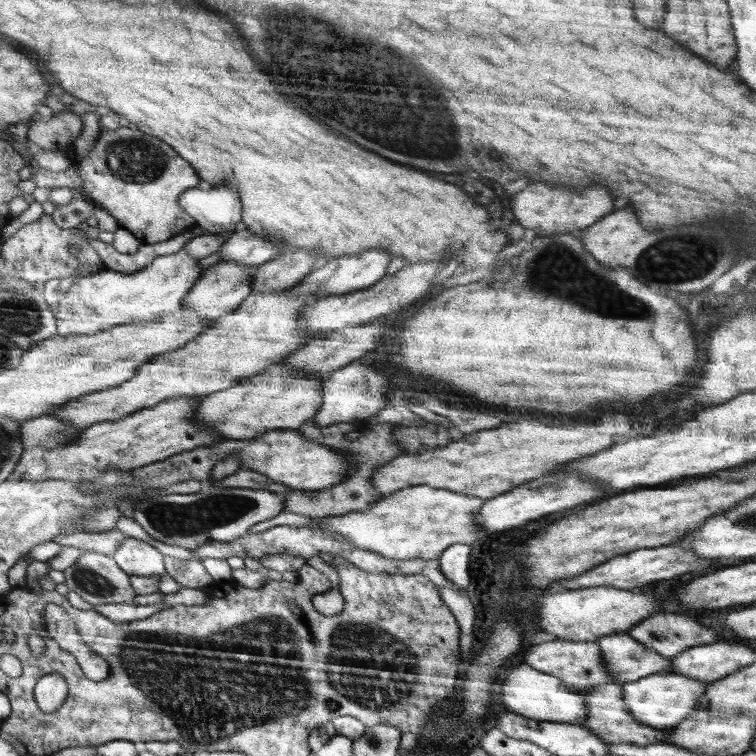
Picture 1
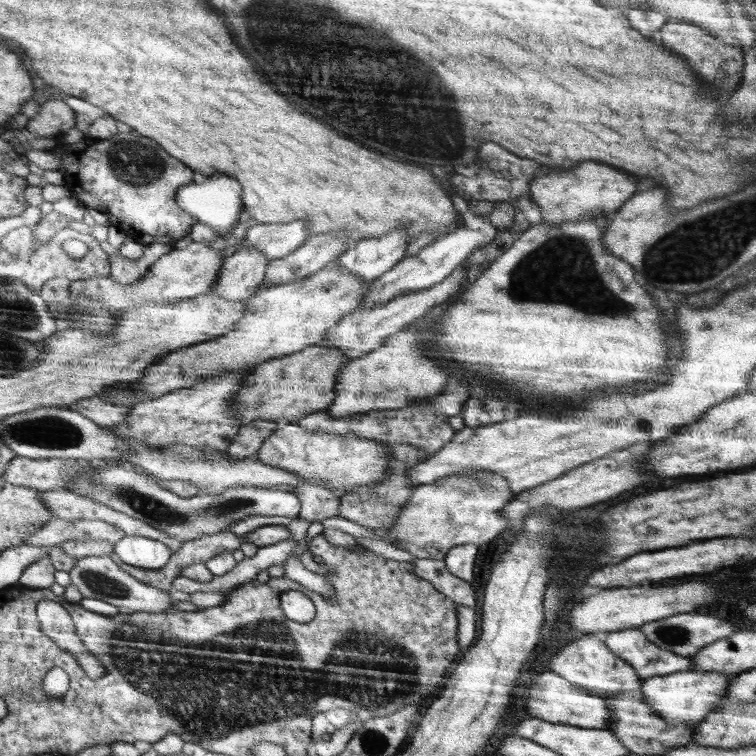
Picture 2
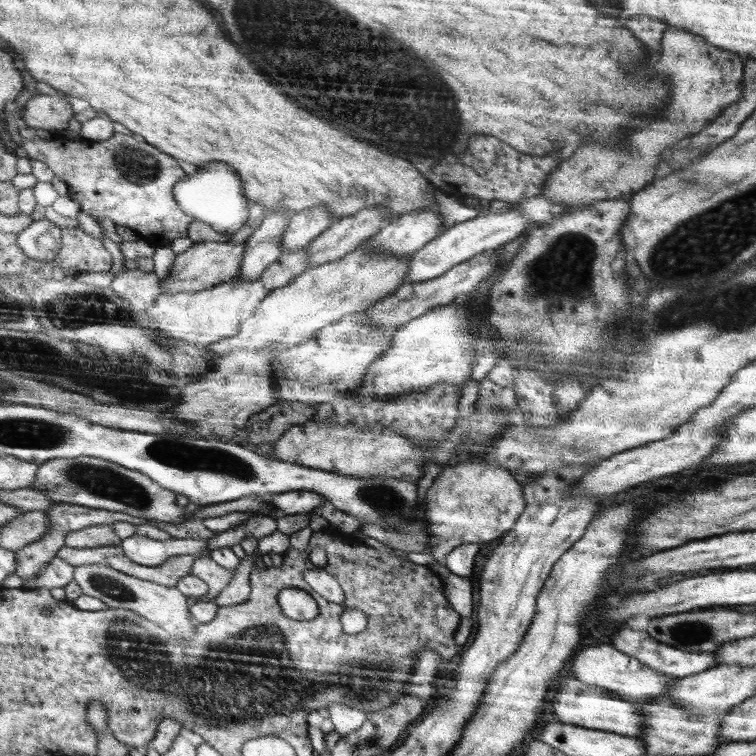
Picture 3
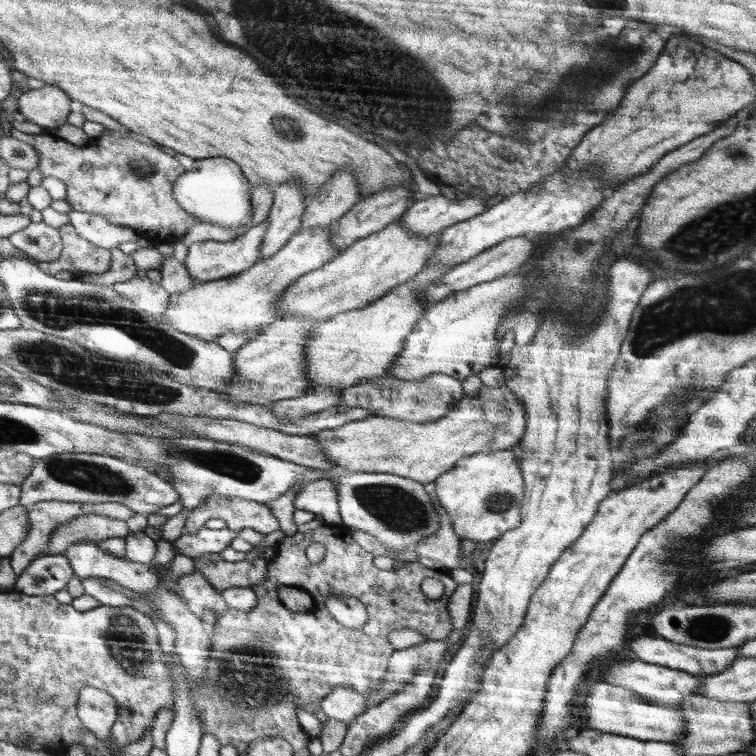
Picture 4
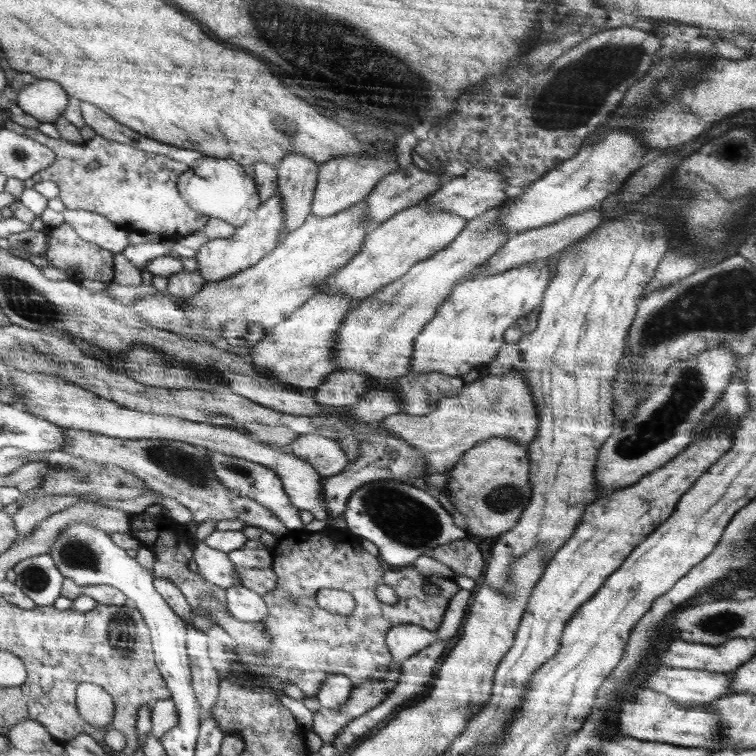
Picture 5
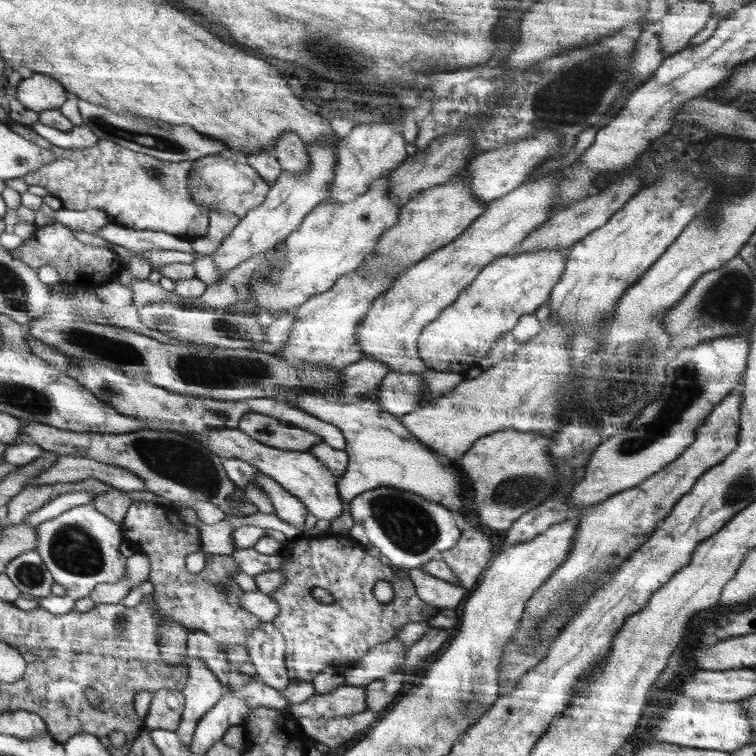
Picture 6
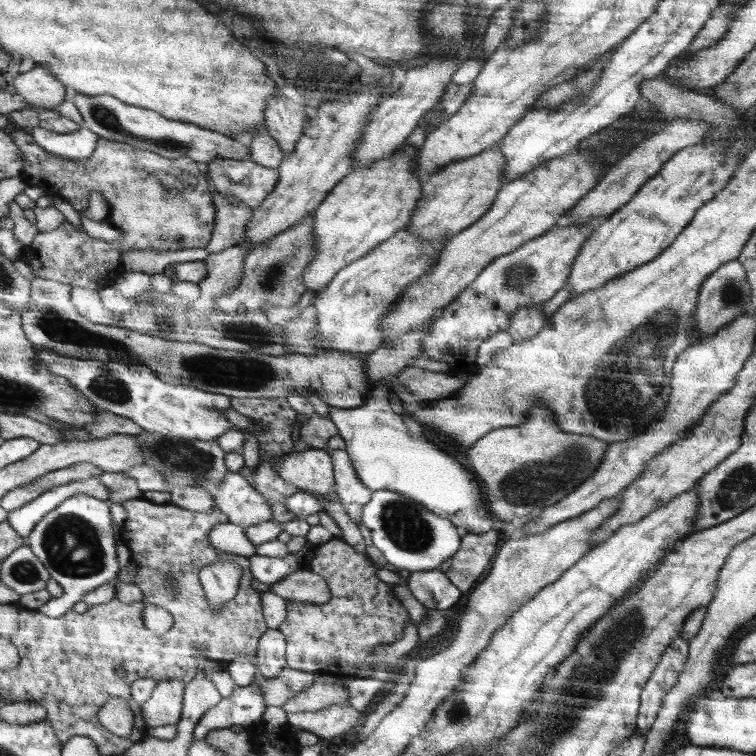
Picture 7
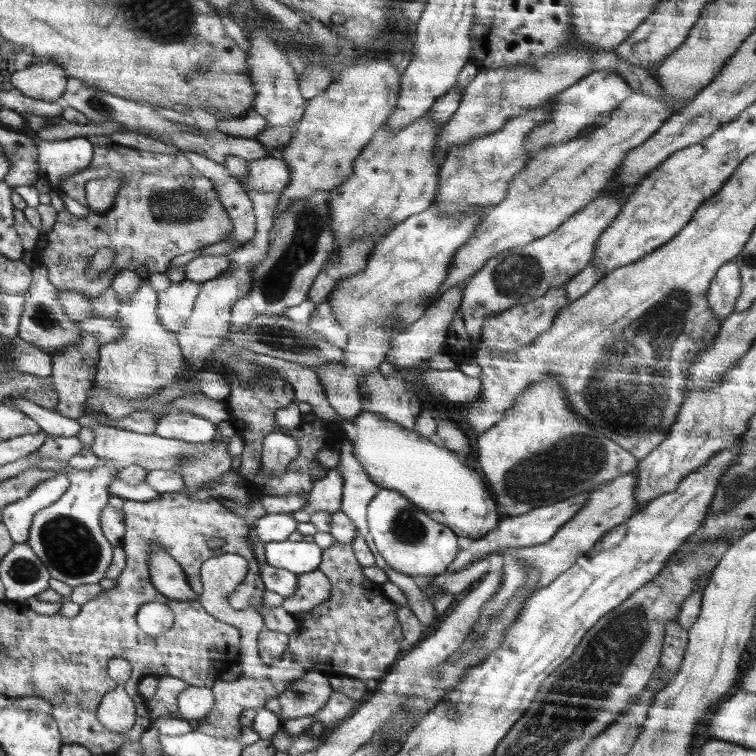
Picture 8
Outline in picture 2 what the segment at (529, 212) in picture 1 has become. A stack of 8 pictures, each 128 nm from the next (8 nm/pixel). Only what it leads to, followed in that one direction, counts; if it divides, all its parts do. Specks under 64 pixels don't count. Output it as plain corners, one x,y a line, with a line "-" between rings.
582,162
566,172
552,172
550,176
538,177
530,186
529,200
541,210
543,222
558,226
561,222
576,222
581,218
594,218
610,214
622,208
636,192
638,180
598,162

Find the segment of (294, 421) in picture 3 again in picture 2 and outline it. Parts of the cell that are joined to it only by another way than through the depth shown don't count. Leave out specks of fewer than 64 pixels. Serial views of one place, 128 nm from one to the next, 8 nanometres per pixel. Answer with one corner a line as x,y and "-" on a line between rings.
257,418
246,426
242,424
238,428
236,436
232,439
232,444
227,448
227,454
231,458
253,456
262,446
264,439
270,436
282,423
285,423
285,421

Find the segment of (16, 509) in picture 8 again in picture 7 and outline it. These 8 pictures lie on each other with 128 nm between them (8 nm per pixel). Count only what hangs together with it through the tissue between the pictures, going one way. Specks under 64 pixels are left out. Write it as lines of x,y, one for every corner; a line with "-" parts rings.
100,476
88,480
75,480
70,484
59,486
46,492
26,506
10,513
9,520
18,532
26,539
30,538
34,529
48,516
60,508
68,499
78,494
87,494
108,501
111,490
103,483

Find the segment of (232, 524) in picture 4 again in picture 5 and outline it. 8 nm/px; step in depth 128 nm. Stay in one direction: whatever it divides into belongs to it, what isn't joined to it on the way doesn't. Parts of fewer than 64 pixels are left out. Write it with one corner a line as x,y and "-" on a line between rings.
65,429
65,431
67,432
67,442
65,442
67,445
63,448
64,451
75,454
76,456
86,457
88,460
100,464
115,464
116,466
120,466
121,469
134,473
138,478
141,478
141,481
150,490
160,495
175,498
180,504
183,504
192,513
191,521
185,524
188,526
188,531
190,531
191,536
195,536
198,525
207,520
240,520
240,522
245,522
247,526
263,528
279,538
290,532
271,510
268,510
265,506
258,504
258,502
247,496
236,494
232,489
228,490
221,483
217,475
213,474
212,467
207,459
210,453
206,447
166,438
130,440
114,438
107,434
80,429

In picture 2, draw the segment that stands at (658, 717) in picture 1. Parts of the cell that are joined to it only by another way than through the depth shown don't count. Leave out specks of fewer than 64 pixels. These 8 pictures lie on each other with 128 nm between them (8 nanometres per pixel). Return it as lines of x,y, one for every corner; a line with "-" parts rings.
680,671
679,673
643,679
642,688
638,692
643,694
643,698
646,699
648,705
651,705
651,709
658,711
664,719
668,720
668,723
698,724
703,721
704,717
716,712
720,704
725,702
730,682
734,680
735,676
736,674
720,674
719,672

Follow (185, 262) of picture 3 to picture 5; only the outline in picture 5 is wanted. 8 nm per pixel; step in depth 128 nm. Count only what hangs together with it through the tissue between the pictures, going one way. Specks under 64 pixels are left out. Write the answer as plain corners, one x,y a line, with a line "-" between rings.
277,190
272,198
259,206
248,222
235,227
235,233
232,236
226,239
210,240
196,252
193,258
197,262
197,272
204,280
216,282
250,269
280,244
283,230
286,228
285,220
286,207
283,206
282,191

